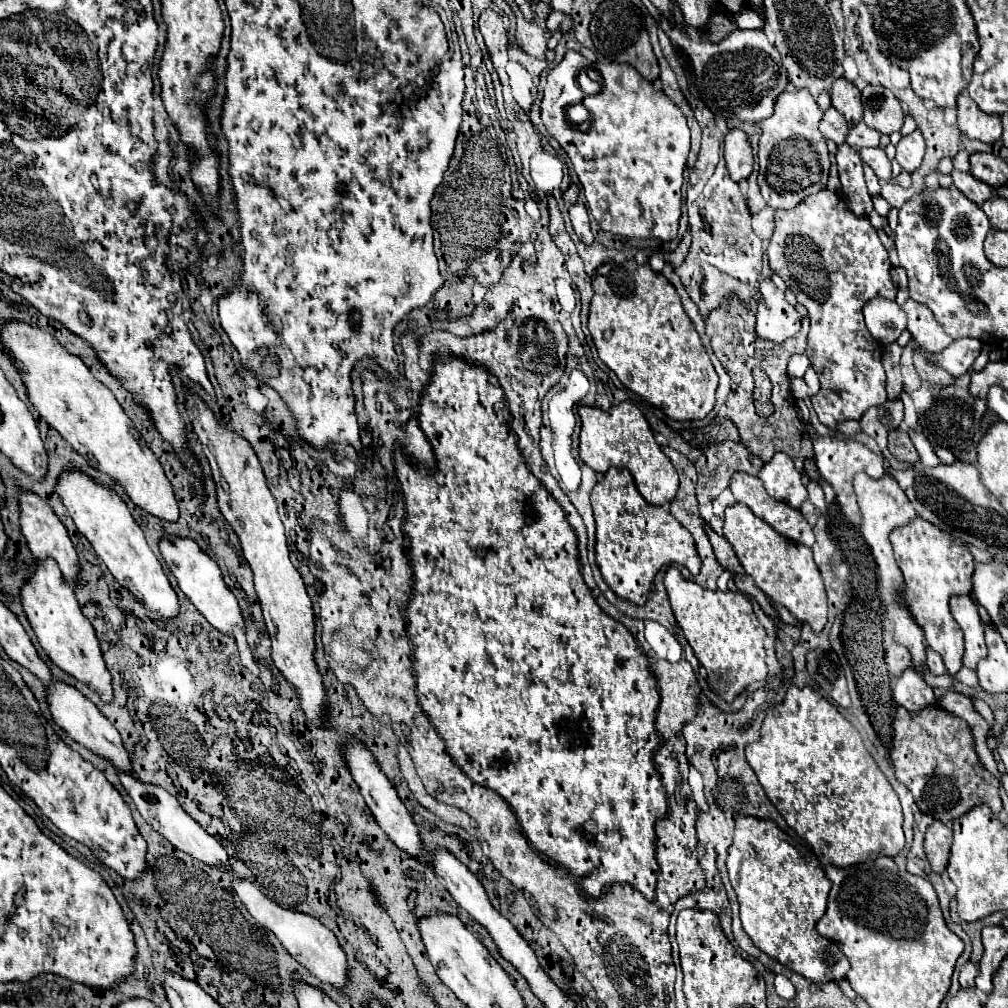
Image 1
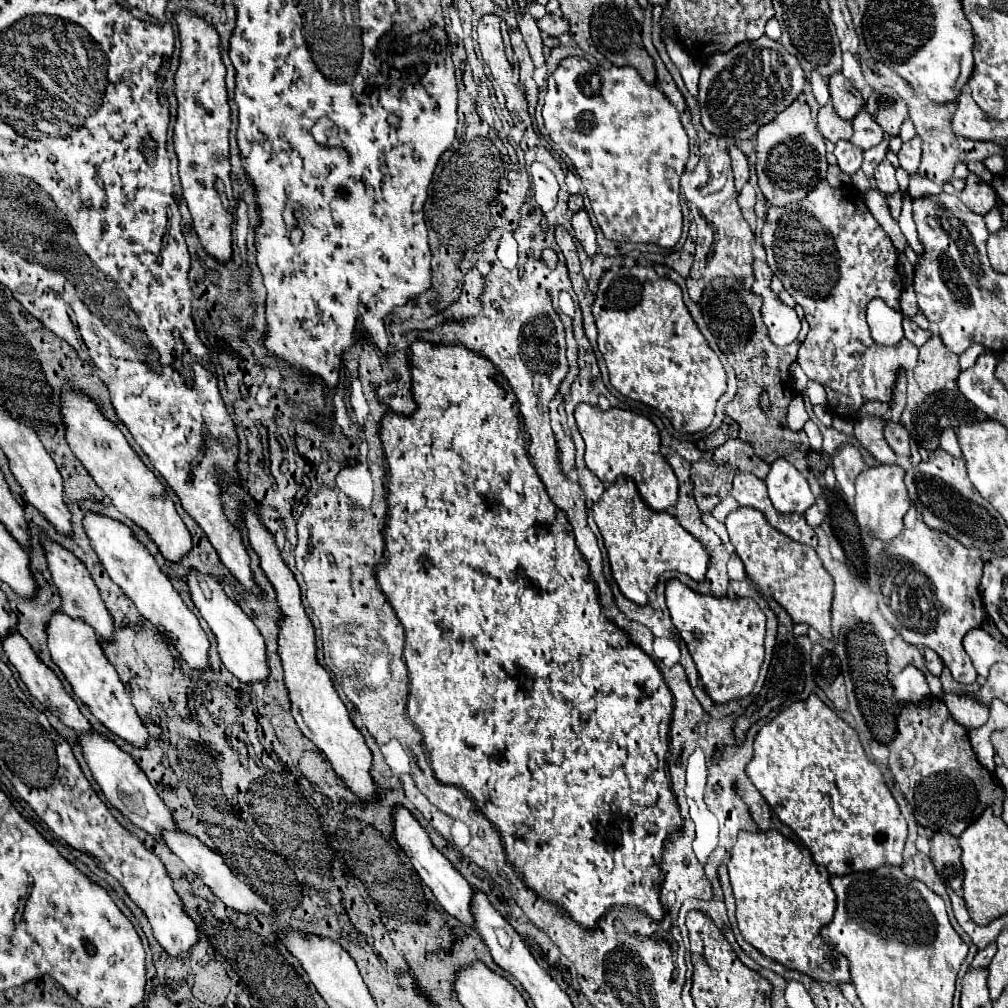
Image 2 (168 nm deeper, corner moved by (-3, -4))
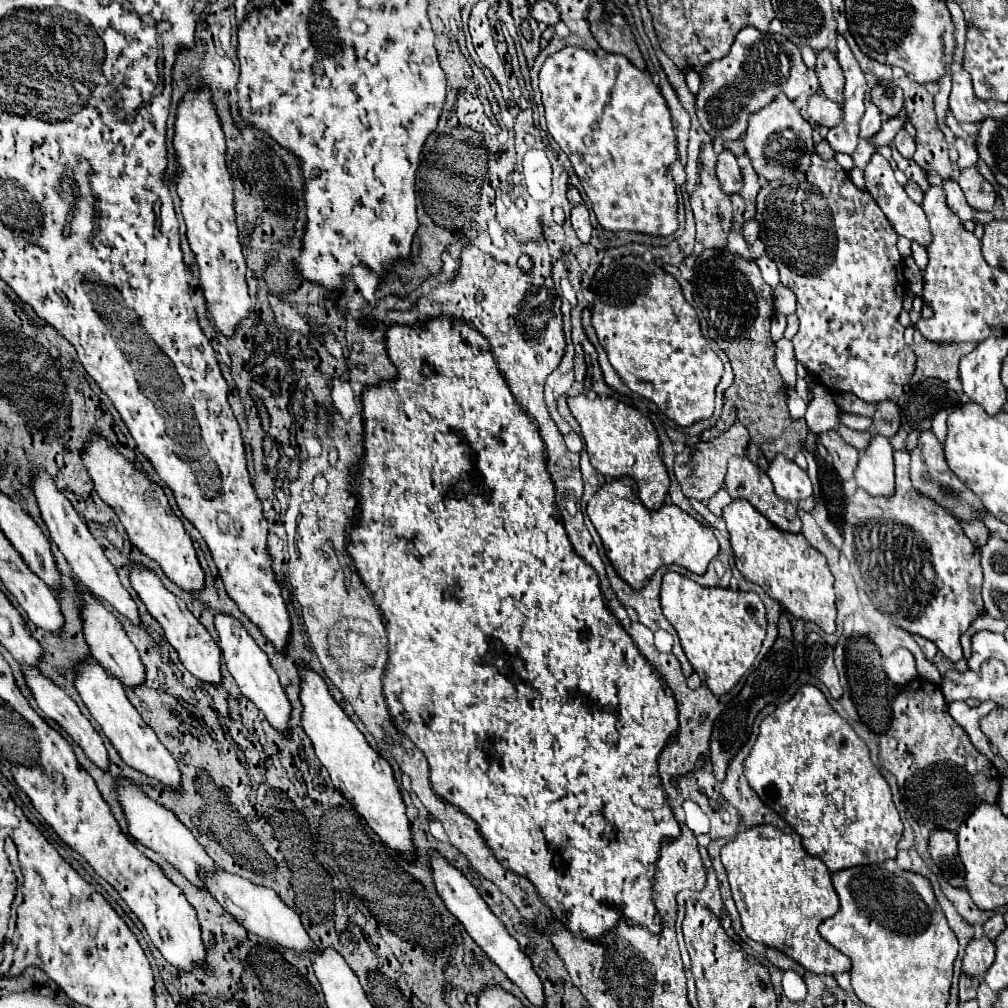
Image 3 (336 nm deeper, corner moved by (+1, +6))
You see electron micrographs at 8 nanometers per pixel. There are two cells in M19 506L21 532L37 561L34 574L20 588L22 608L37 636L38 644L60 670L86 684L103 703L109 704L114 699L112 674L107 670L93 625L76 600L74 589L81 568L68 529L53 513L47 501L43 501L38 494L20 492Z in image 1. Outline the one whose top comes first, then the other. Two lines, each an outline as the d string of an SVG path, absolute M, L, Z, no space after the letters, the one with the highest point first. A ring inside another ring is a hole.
M31 491L20 492L19 506L21 532L26 539L29 551L36 561L47 561L49 558L55 560L59 570L61 570L64 582L75 588L81 568L79 568L78 554L71 542L68 529L61 523L59 517L53 513L54 511L51 510L52 508L49 507L47 501L43 501L38 494Z
M55 560L37 561L34 574L20 589L24 613L47 656L60 670L93 689L103 703L113 702L112 674L107 670L96 632L79 607L75 588L64 582Z

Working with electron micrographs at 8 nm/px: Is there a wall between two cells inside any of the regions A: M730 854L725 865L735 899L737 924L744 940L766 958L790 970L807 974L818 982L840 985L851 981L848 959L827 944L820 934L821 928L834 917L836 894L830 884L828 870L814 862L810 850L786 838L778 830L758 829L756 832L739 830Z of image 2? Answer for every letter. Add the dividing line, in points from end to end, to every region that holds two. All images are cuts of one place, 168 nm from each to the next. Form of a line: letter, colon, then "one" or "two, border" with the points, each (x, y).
A: one

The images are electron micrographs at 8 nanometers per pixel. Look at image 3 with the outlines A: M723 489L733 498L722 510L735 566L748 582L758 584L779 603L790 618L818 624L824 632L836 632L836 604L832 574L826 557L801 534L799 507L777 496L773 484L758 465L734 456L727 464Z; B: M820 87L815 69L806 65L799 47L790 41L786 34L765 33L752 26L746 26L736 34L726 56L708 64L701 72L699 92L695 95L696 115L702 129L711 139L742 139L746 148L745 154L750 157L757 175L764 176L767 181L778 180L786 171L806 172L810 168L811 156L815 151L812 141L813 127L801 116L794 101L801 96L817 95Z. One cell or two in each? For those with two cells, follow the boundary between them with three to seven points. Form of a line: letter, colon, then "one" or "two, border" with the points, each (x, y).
A: two, border (733, 499), (745, 499), (775, 527), (787, 532), (800, 533)
B: two, border (793, 101), (782, 92), (779, 92), (766, 105), (753, 111), (747, 117), (742, 139)

